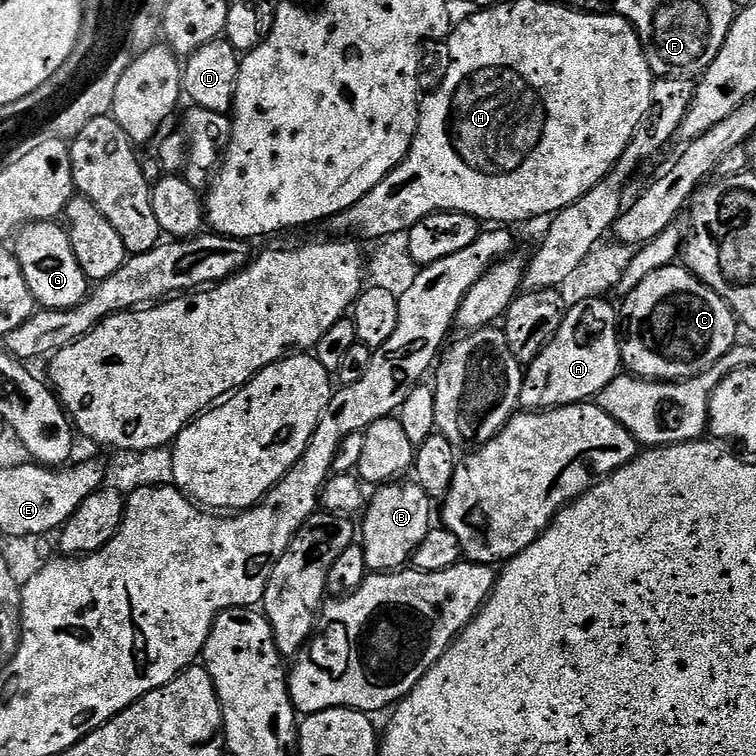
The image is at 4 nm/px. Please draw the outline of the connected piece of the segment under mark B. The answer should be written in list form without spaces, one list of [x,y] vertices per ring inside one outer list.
[[[389,482],[381,484],[367,497],[362,513],[364,521],[358,524],[358,536],[362,541],[365,566],[369,573],[394,572],[403,569],[411,561],[412,552],[422,542],[429,528],[433,527],[434,501],[415,482]]]

